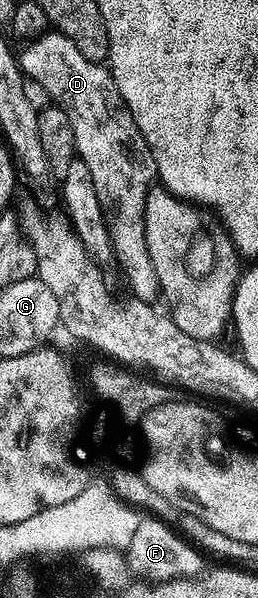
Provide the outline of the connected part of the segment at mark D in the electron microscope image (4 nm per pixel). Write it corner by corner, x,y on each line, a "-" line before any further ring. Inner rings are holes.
47,33
42,37
26,44
27,52
22,53
22,68
26,78
36,79
49,93
51,103
59,107
68,115
69,124
75,138
75,155
85,161
93,186
97,191
97,200
103,210
104,221
107,223
109,241
114,262
119,262
119,271
127,282
132,296
149,304
154,304
160,298
157,273
153,273
153,260
149,257
149,245
145,241
145,201
156,182
155,162
153,153
141,137
141,129
137,129
137,121
129,113
117,85
113,81
110,70
104,64
89,61
69,41
69,37
58,33

